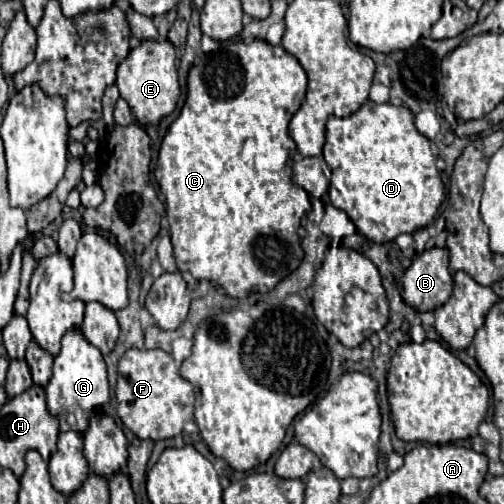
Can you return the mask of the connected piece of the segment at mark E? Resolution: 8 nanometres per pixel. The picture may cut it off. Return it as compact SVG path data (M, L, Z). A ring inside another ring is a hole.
M143 40L135 46L127 58L117 68L117 88L121 98L127 100L133 116L141 126L157 124L163 116L175 110L179 98L179 82L177 82L177 56L175 46L169 40Z

